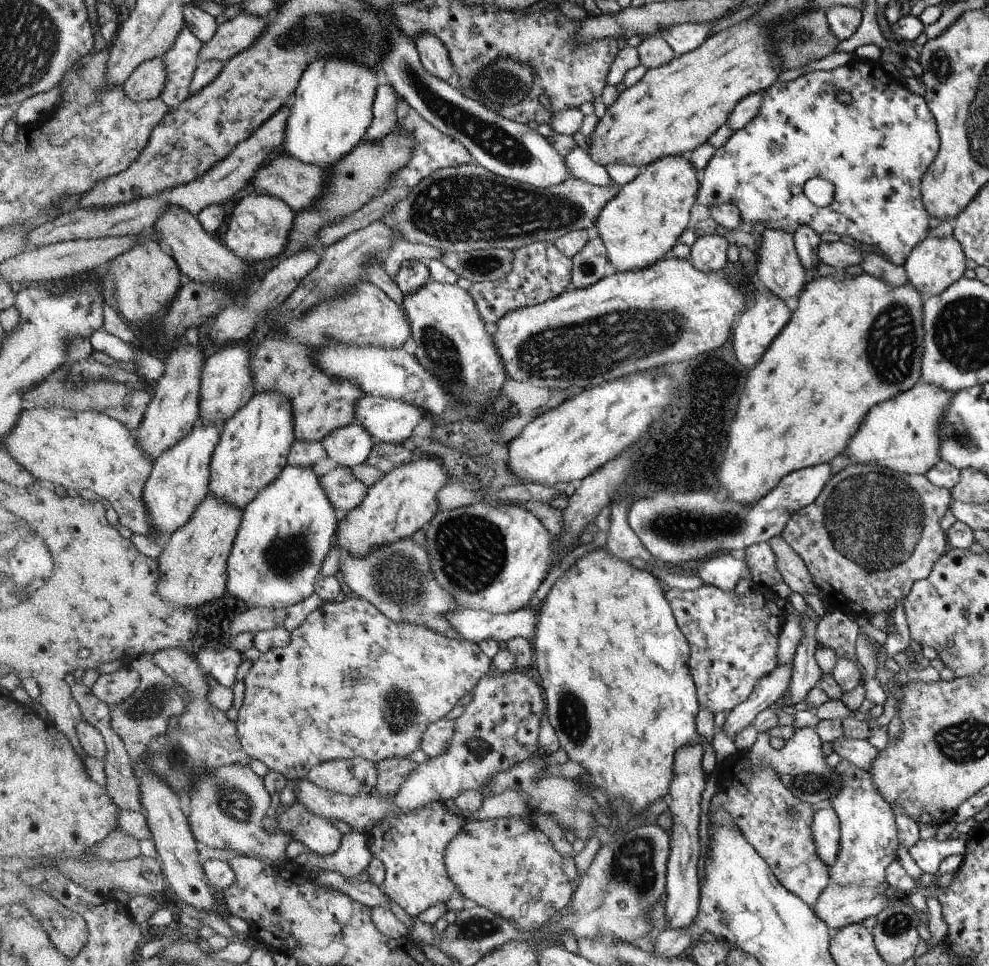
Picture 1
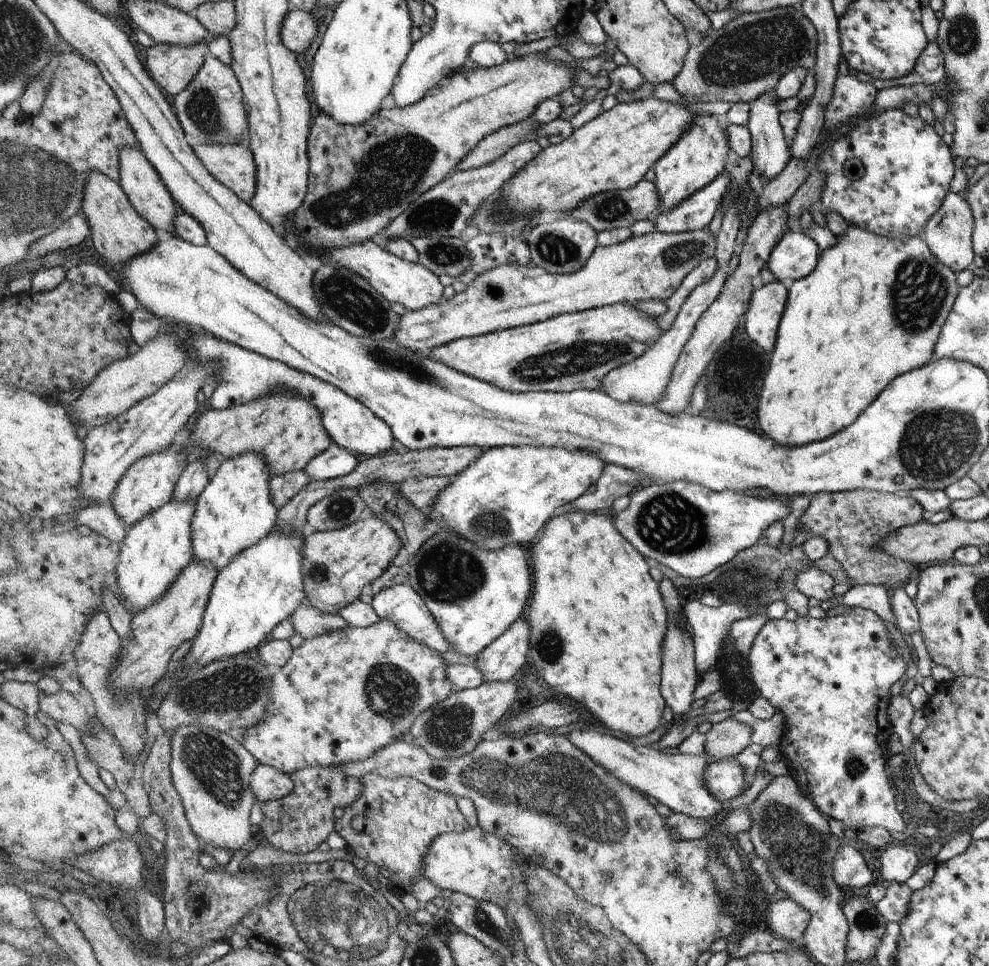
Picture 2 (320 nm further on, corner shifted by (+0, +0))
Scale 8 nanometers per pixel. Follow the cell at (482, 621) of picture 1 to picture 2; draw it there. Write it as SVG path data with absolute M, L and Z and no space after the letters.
M394 585L373 595L372 608L376 611L380 621L386 621L396 627L401 633L415 639L420 644L437 652L451 649L451 645L442 635L438 623L424 604L422 597L410 585Z

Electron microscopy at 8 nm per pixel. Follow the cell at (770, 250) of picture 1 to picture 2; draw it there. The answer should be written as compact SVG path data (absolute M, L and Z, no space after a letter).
M774 91L764 92L756 100L750 101L749 121L747 124L751 134L751 153L754 174L764 175L769 182L780 175L791 160L791 150L786 142L786 135L783 133L782 123L779 121L778 102L779 96Z

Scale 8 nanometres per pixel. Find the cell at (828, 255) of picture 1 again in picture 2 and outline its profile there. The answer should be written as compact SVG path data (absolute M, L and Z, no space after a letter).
M797 228L788 231L770 253L766 269L778 281L798 280L816 266L821 249Z

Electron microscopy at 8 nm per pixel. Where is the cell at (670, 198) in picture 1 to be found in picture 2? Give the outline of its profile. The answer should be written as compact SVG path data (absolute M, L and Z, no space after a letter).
M704 113L696 115L691 125L658 161L655 162L654 180L661 198L659 211L669 211L686 201L692 194L710 185L716 177L724 173L728 158L729 134L722 128L714 115Z

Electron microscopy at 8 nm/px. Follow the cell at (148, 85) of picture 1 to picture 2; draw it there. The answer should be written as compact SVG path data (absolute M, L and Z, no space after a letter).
M156 43L148 50L148 70L164 92L176 97L202 72L210 52L206 43L191 47Z

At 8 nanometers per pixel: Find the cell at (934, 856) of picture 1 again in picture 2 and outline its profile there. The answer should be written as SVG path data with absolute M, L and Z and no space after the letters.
M892 842L882 852L880 874L884 883L905 883L918 868L918 856L906 843Z

